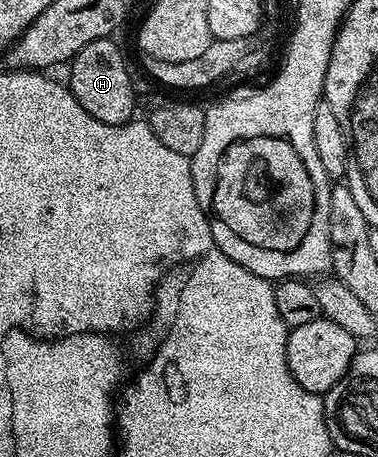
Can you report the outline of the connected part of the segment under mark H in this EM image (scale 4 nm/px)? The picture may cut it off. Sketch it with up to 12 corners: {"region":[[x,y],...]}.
{"region":[[110,37],[68,64],[70,92],[104,125],[135,118],[134,83]]}

